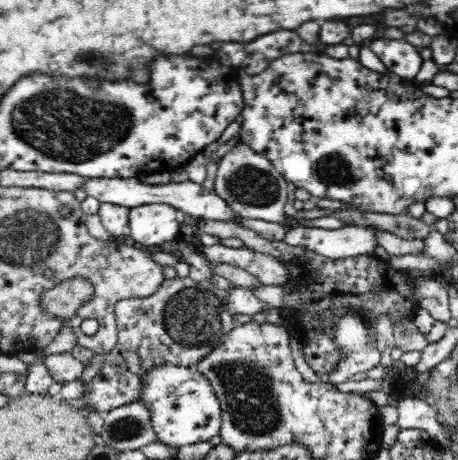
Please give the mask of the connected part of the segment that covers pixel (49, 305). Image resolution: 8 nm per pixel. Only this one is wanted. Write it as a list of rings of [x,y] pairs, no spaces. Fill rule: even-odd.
[[[74,278],[42,294],[42,308],[62,320],[75,315],[80,305],[90,300],[94,286],[84,278]]]

